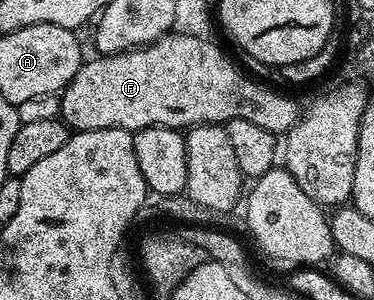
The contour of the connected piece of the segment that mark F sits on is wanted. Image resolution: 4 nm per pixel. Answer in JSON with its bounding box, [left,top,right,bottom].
[59,31,302,134]

